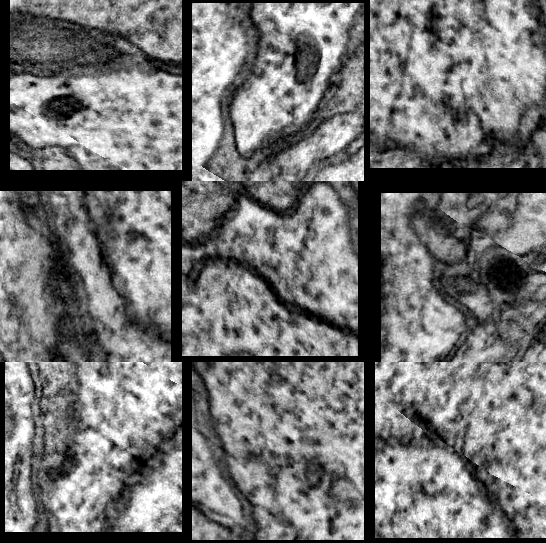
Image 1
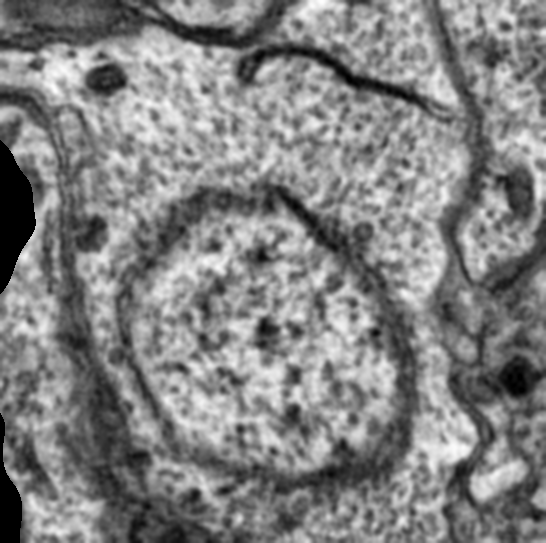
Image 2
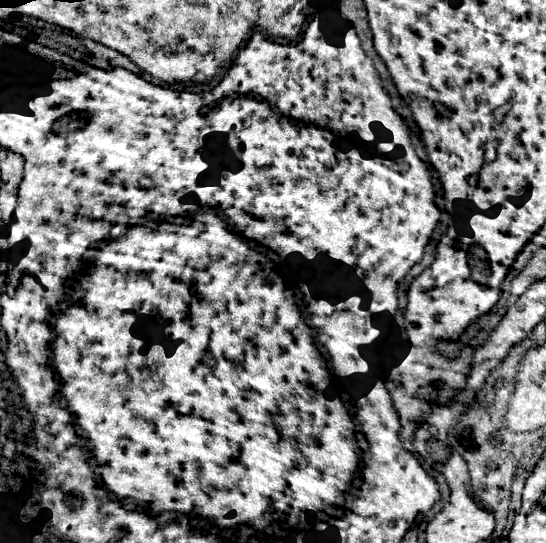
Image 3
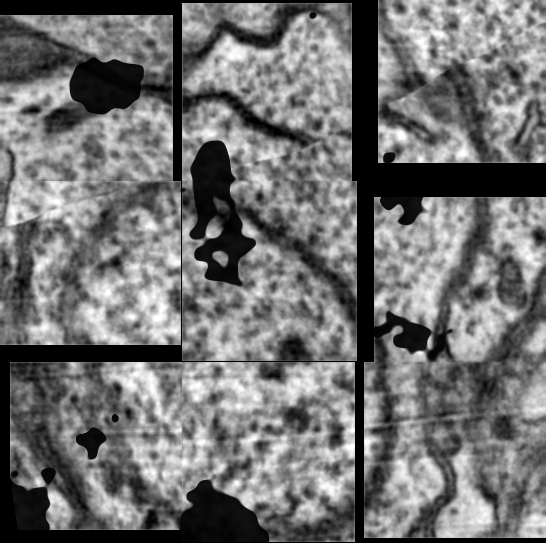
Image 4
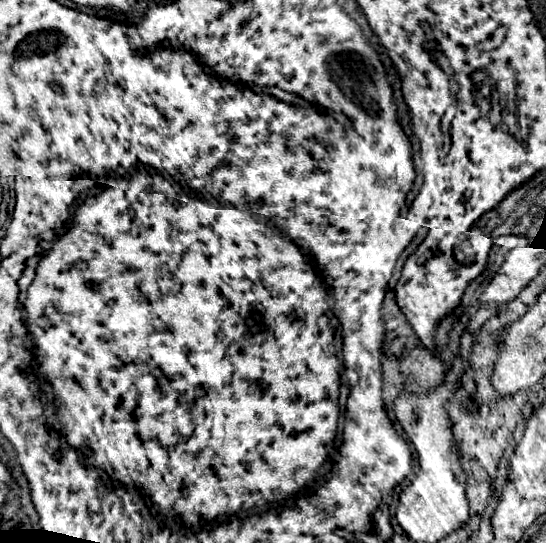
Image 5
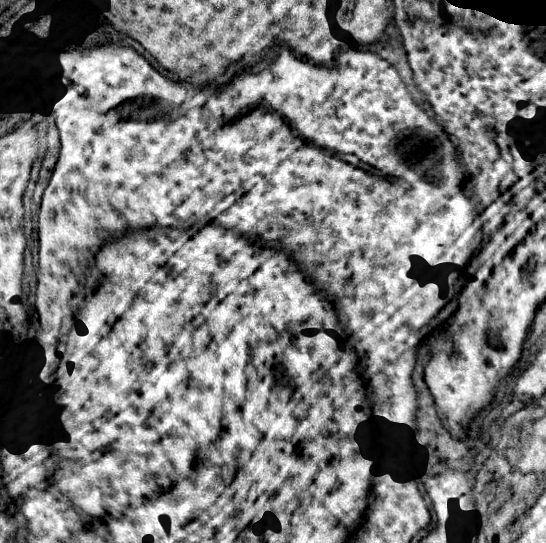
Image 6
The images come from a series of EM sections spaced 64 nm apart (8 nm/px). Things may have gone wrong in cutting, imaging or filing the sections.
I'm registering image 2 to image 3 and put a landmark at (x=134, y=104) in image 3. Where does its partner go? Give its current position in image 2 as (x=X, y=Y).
(x=166, y=57)

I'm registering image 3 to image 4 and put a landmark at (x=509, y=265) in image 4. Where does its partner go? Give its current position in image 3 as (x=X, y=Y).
(x=479, y=261)

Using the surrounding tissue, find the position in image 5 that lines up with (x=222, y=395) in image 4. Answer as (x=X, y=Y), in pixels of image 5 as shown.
(x=194, y=369)

